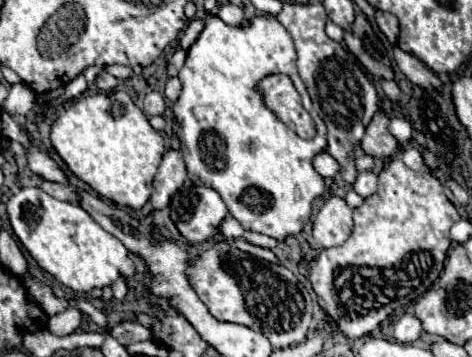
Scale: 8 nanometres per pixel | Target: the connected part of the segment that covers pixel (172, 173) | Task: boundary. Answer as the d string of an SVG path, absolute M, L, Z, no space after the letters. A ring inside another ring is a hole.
M173 148L167 150L161 160L159 172L153 180L153 194L151 194L153 206L155 208L167 206L171 194L175 194L183 186L185 178L187 178L187 168L183 162L183 154Z

